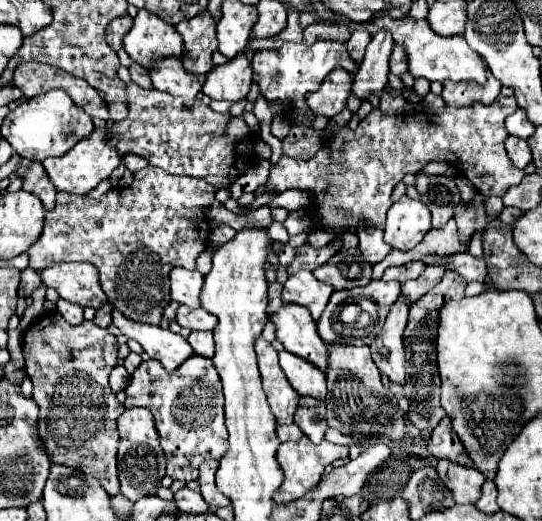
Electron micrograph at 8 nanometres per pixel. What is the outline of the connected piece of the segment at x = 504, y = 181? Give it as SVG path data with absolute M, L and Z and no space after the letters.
M498 95L492 105L472 103L470 107L456 109L448 107L444 113L430 115L386 115L380 109L372 109L358 129L344 127L336 137L332 137L316 157L302 161L282 157L276 167L272 167L266 191L286 191L302 189L312 191L316 197L316 209L320 221L328 227L354 227L360 221L384 227L386 211L392 205L392 189L402 181L404 175L424 169L428 163L448 161L450 165L462 169L462 175L474 183L482 195L504 197L508 187L522 181L524 171L514 167L506 155L504 141L508 131L504 121L512 111L516 111L516 99Z

